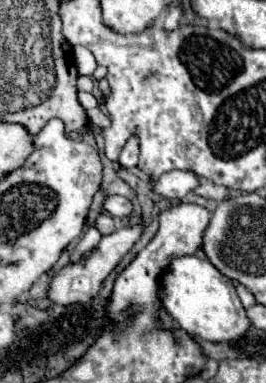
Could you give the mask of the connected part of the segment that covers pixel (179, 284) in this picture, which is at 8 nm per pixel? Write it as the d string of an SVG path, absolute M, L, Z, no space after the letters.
M195 255L173 257L169 267L161 273L159 289L161 305L189 335L197 335L207 341L233 341L249 331L249 319L235 293L233 281L219 273L207 259Z

